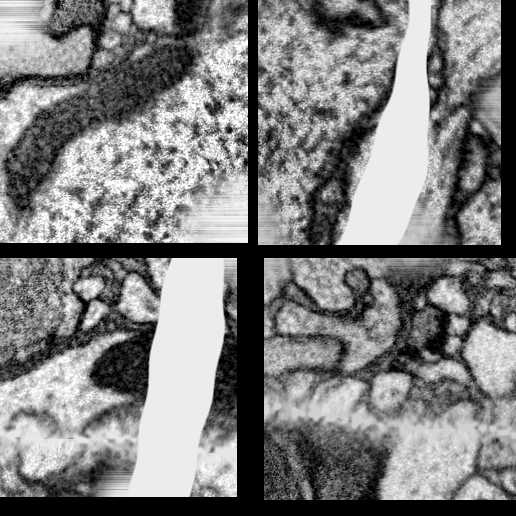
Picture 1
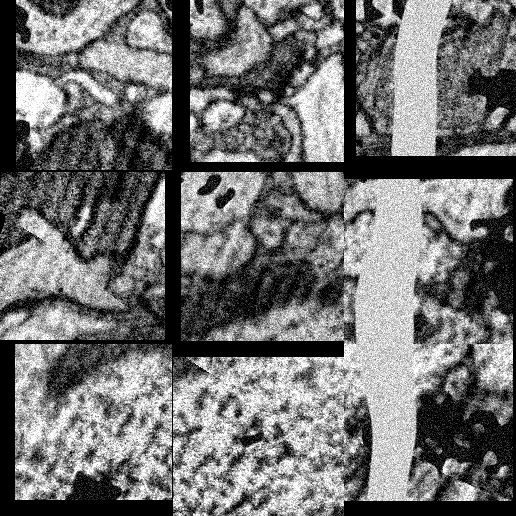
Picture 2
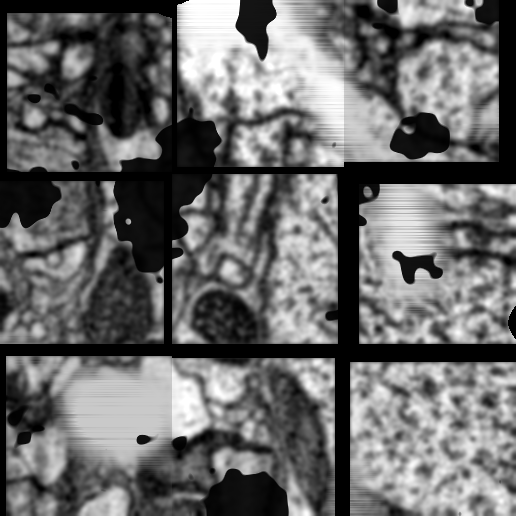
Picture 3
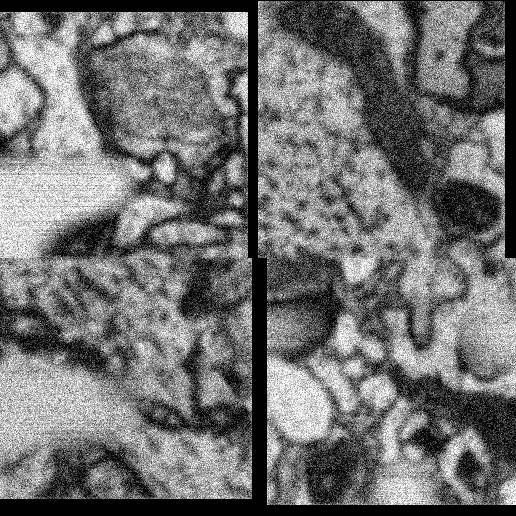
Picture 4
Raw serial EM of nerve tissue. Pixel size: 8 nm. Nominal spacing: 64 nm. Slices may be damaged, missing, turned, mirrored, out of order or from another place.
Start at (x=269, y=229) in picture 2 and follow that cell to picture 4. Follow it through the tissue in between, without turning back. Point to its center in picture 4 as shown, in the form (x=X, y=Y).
(x=496, y=256)

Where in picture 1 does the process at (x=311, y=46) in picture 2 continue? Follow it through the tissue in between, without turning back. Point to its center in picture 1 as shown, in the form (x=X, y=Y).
(x=450, y=295)

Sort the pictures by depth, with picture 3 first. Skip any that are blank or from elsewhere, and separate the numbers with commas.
3, 4, 1, 2

